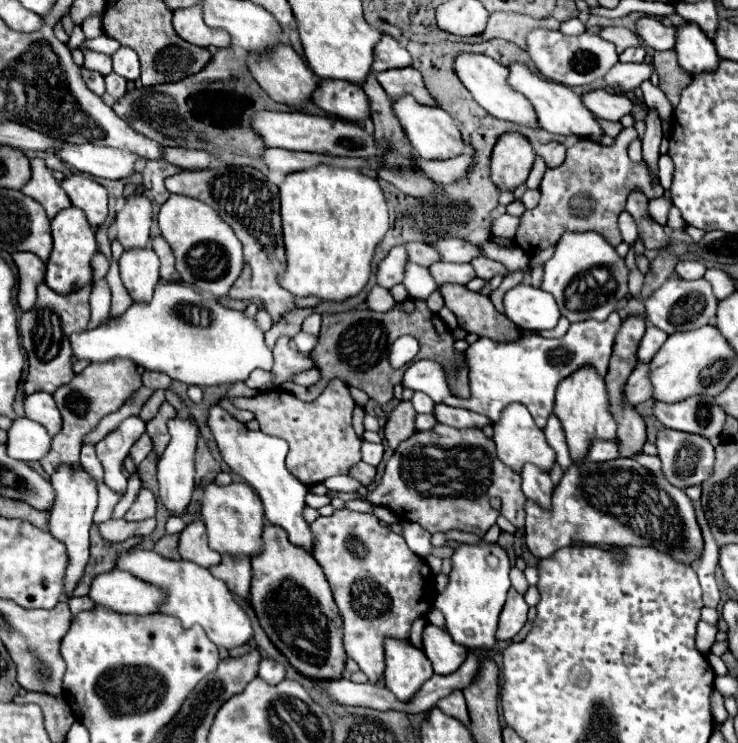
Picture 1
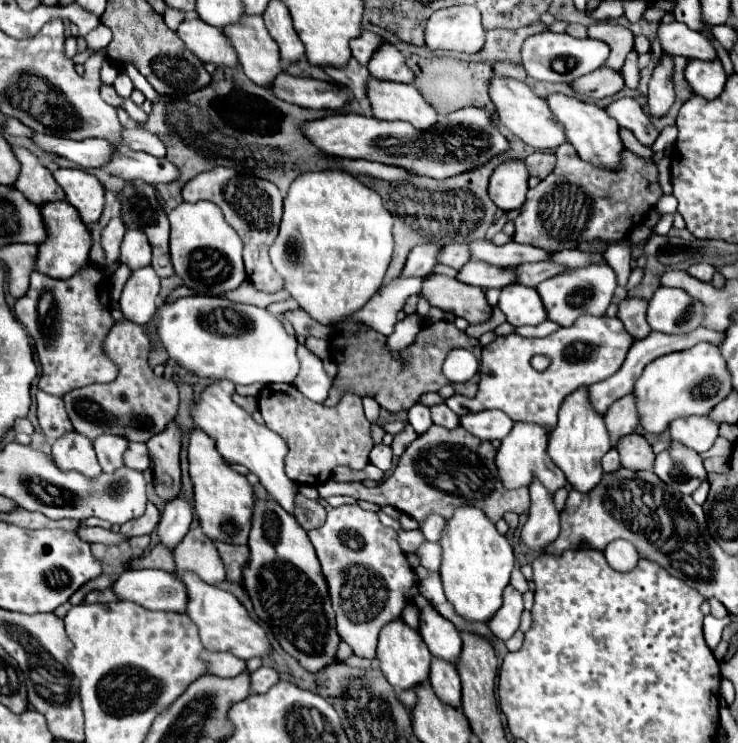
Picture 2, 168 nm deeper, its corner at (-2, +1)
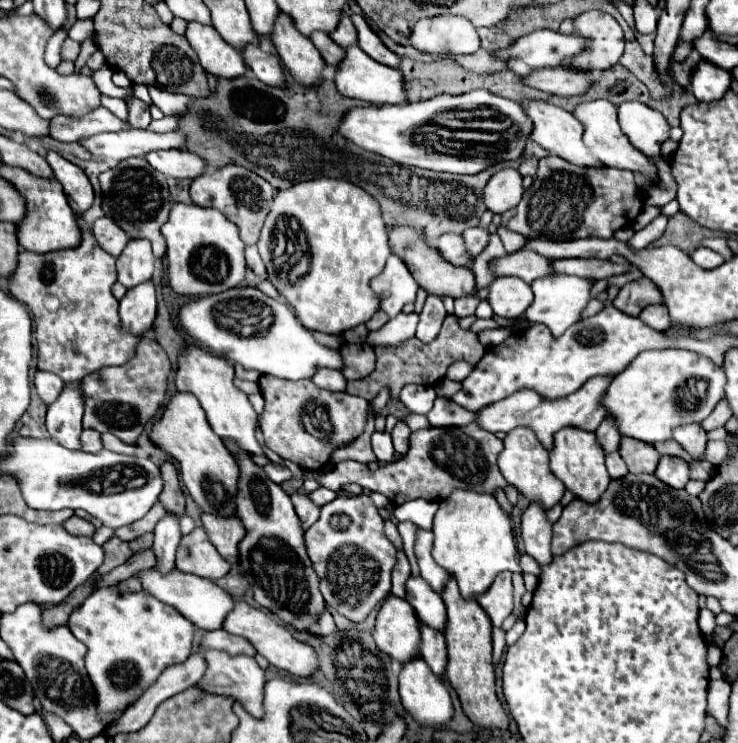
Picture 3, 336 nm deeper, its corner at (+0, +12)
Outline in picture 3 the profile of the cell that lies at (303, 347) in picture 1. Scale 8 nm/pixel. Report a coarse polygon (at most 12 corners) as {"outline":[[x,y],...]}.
{"outline":[[320,368],[312,380],[320,388],[344,390],[341,371]]}

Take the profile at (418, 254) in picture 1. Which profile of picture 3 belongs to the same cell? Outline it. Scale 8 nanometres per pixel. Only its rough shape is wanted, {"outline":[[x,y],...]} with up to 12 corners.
{"outline":[[488,230],[462,232],[468,252],[478,256],[488,244]]}

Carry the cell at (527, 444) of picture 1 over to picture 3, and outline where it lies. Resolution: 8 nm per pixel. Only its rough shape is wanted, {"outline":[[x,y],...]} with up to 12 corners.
{"outline":[[530,428],[506,434],[502,476],[546,510],[564,484],[548,468],[546,448]]}

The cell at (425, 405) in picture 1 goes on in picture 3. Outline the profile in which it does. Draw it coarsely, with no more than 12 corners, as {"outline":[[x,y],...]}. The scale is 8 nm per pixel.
{"outline":[[448,398],[428,412],[432,426],[468,426],[474,412]]}

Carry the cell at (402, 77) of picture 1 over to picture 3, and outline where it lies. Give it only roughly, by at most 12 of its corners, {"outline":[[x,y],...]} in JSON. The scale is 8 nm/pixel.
{"outline":[[352,16],[358,46],[380,64],[398,68],[400,56],[384,46],[364,16]]}

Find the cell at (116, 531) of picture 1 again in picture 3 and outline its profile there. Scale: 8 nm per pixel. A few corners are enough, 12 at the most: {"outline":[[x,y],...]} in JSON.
{"outline":[[72,516],[64,528],[76,536],[94,536],[92,522]]}

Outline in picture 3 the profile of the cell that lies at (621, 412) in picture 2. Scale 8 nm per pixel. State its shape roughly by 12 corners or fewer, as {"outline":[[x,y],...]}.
{"outline":[[606,416],[596,430],[604,452],[620,446],[620,434],[612,416]]}

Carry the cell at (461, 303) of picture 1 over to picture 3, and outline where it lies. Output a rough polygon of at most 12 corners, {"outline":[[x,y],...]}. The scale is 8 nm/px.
{"outline":[[406,226],[390,248],[428,294],[454,300],[476,294],[472,270],[440,260]]}

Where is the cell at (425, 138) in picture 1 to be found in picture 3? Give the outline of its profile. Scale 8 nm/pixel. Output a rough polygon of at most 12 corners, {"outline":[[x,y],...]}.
{"outline":[[346,48],[336,86],[376,106],[408,102],[402,72]]}

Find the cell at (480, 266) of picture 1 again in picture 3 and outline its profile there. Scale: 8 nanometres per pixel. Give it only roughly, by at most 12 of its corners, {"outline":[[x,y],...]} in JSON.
{"outline":[[600,258],[554,260],[558,274],[610,278],[630,266]]}

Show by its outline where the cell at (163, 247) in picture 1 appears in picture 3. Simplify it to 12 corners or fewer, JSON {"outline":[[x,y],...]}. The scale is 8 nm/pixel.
{"outline":[[144,158],[100,174],[104,214],[166,254],[166,178]]}

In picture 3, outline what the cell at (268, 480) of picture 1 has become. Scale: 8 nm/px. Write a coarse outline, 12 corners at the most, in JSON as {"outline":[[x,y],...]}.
{"outline":[[198,346],[178,360],[176,388],[198,398],[212,430],[266,456],[258,414],[234,368]]}

